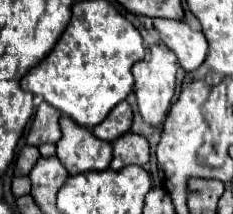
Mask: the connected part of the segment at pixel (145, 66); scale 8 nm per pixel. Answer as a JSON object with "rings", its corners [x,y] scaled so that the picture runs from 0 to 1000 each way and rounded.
{"rings":[[[657,210],[622,276],[571,304],[571,360],[579,360],[579,444],[597,491],[597,537],[614,565],[648,593],[700,593],[734,463],[751,444],[751,332],[760,332],[760,266],[742,238],[725,238],[708,210]]]}

